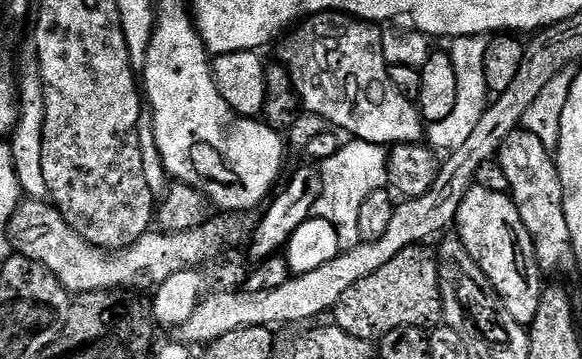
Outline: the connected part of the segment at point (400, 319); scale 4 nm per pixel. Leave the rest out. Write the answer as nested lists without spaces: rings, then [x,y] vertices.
[[[418,245],[403,249],[403,253],[399,253],[399,257],[391,257],[391,261],[387,261],[387,265],[383,265],[383,269],[379,269],[375,273],[371,273],[371,277],[363,277],[363,281],[358,281],[356,285],[351,285],[351,289],[347,289],[347,293],[343,293],[339,297],[337,306],[333,308],[331,312],[331,318],[333,318],[332,322],[336,324],[336,326],[341,327],[347,333],[351,333],[351,337],[359,337],[360,339],[367,339],[370,341],[378,341],[393,329],[399,329],[400,326],[415,326],[429,329],[434,325],[440,324],[443,316],[441,314],[441,282],[439,281],[437,256],[432,250],[428,251],[427,248],[428,246]]]

